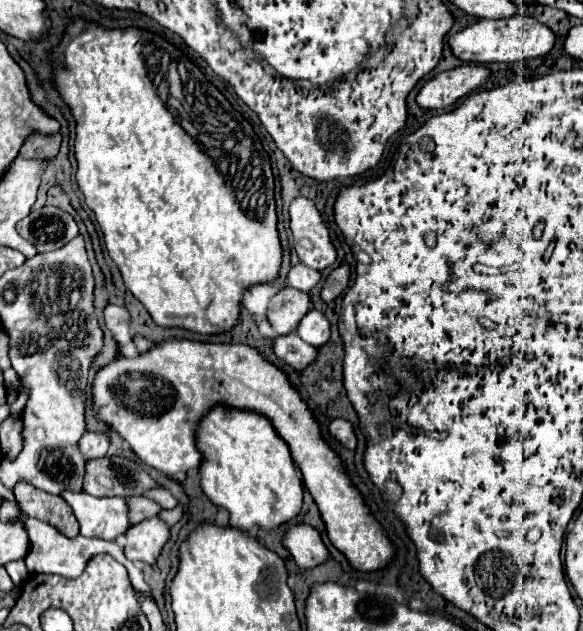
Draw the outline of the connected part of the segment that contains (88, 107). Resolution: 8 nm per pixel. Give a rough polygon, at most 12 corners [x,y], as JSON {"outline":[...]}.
{"outline":[[160,35],[52,53],[78,187],[160,327],[282,265],[252,125]]}

